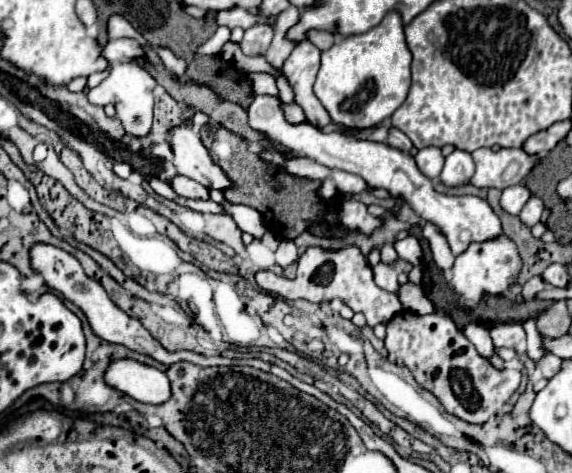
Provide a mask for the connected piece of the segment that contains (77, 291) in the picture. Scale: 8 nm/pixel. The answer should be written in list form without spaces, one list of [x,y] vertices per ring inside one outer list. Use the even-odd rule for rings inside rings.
[[[38,243],[38,245],[32,245],[30,249],[30,265],[36,273],[40,273],[44,277],[44,283],[62,293],[64,299],[72,301],[76,307],[80,307],[84,311],[84,315],[88,317],[88,323],[92,327],[92,331],[108,341],[108,343],[118,343],[118,345],[124,345],[132,351],[138,351],[138,353],[144,353],[144,355],[150,355],[152,359],[156,359],[158,363],[164,363],[164,365],[172,365],[172,363],[178,363],[178,361],[188,361],[188,363],[194,363],[194,365],[200,365],[200,367],[214,367],[214,365],[232,365],[228,363],[224,357],[204,357],[204,355],[198,355],[198,353],[192,353],[192,351],[176,351],[176,353],[168,353],[142,325],[138,319],[126,315],[122,309],[118,309],[112,299],[108,297],[108,293],[104,291],[104,287],[90,279],[82,265],[78,263],[76,257],[72,257],[70,253],[54,247],[54,245],[46,245],[46,243]]]

